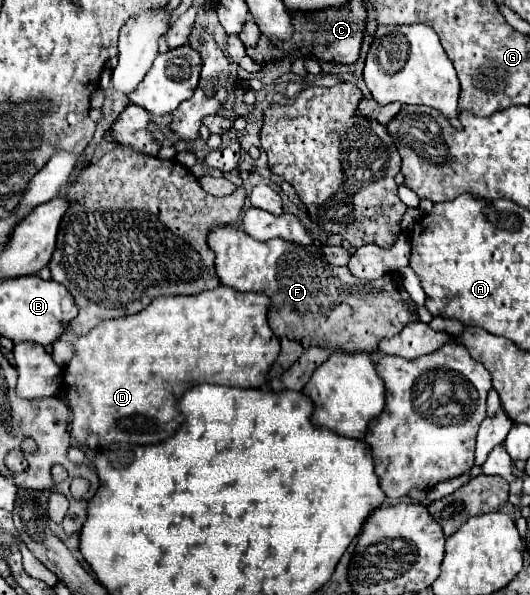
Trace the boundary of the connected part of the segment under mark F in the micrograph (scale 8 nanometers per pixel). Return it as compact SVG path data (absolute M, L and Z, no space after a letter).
M222 226L210 232L208 246L216 254L216 272L220 282L240 292L266 292L272 302L268 310L268 324L272 332L278 338L288 336L290 340L302 342L304 348L322 346L342 352L372 352L378 348L378 340L386 336L396 336L404 328L404 324L418 320L416 306L408 292L402 288L400 278L396 278L394 274L384 274L378 280L362 282L360 278L352 276L346 266L332 266L320 254L316 244L300 246L296 242L286 242L280 238L258 242L240 228Z

